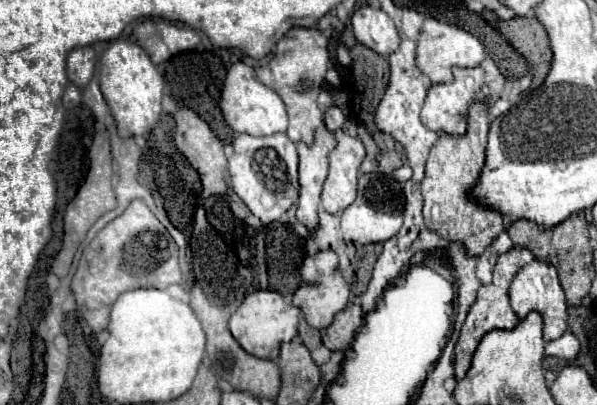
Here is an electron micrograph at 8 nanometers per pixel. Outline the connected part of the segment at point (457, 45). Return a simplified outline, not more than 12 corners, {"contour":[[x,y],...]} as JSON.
{"contour":[[424,19],[416,63],[432,83],[478,67],[486,49],[468,31]]}

